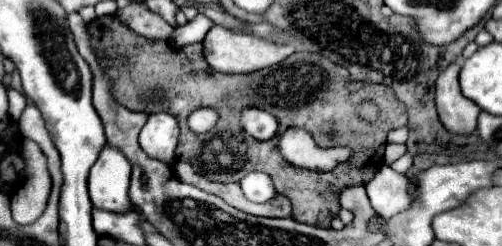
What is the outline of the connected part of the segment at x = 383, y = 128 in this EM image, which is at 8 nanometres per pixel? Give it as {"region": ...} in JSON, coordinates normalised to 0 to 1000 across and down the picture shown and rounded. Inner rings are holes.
{"region":[[[197,69],[177,93],[173,118],[185,199],[205,240],[205,272],[213,272],[213,305],[225,321],[225,386],[241,427],[297,467],[333,451],[353,476],[361,516],[353,598],[357,654],[376,654],[396,711],[436,744],[476,744],[504,687],[540,711],[548,768],[584,825],[584,882],[596,907],[659,923],[659,890],[671,882],[679,850],[679,768],[739,736],[763,671],[771,541],[811,508],[811,443],[787,394],[779,354],[691,329],[691,280],[635,215],[584,215],[568,248],[508,297],[448,305],[412,264],[396,175],[353,199],[333,167],[301,167],[265,134],[233,69]],[[229,289],[237,289],[233,321]],[[317,370],[325,370],[321,402],[313,402]],[[723,411],[743,411],[755,435],[755,476],[743,500],[723,492],[707,459],[707,435]],[[396,435],[420,435],[436,459],[428,524],[404,549],[384,541],[373,516],[373,476]],[[488,435],[512,435],[544,459],[556,492],[556,541],[572,516],[596,508],[624,549],[635,598],[691,589],[707,606],[707,630],[655,703],[584,679],[556,630],[548,565],[512,573],[484,533],[476,476]]]}

